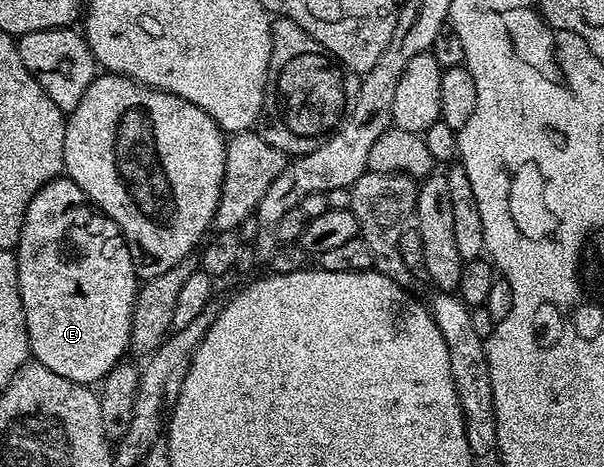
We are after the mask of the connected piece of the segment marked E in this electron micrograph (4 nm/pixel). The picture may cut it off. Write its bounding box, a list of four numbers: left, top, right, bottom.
[16,178,140,386]

